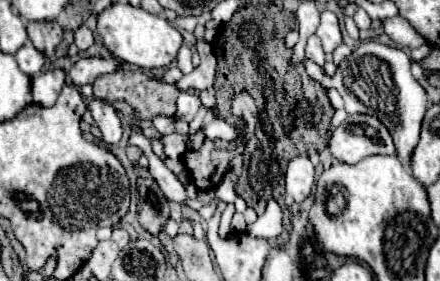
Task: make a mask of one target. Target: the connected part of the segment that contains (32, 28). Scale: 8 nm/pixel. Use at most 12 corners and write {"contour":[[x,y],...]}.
{"contour":[[27,23],[37,51],[51,57],[63,39],[57,23]]}

